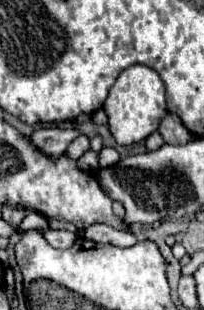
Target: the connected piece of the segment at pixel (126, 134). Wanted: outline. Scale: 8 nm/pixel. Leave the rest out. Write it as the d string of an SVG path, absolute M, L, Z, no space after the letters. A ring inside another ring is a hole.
M131 65L121 71L115 85L111 87L105 103L105 113L109 115L111 135L119 145L131 145L147 139L153 131L157 131L159 121L167 115L165 105L165 83L159 73L147 65Z

